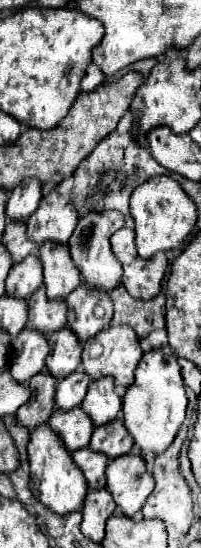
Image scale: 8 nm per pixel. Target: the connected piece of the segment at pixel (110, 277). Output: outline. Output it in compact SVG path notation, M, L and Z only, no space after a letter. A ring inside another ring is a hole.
M114 210L108 212L90 212L88 216L78 220L78 226L68 242L70 246L70 256L74 260L74 264L80 270L82 282L90 292L106 292L110 294L114 288L118 288L122 284L122 266L120 262L116 262L112 248L110 248L110 236L120 230L124 226L126 216Z

